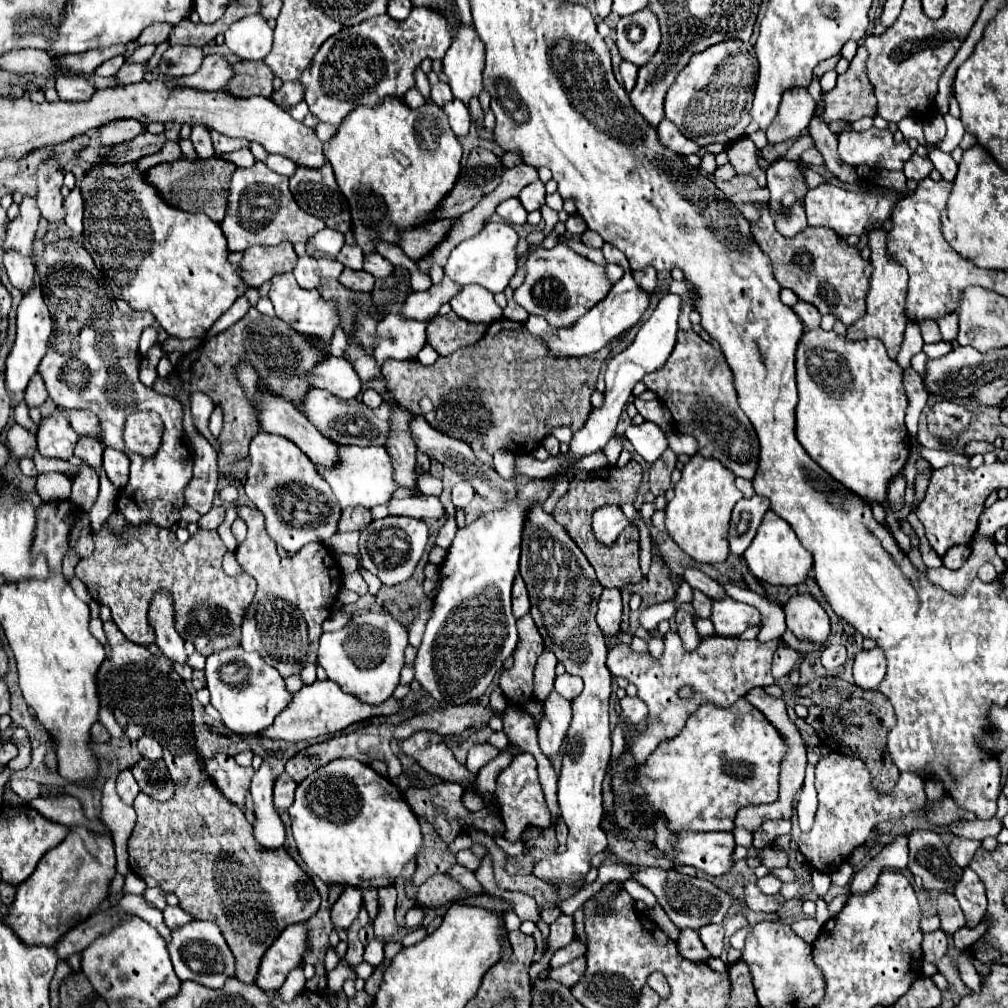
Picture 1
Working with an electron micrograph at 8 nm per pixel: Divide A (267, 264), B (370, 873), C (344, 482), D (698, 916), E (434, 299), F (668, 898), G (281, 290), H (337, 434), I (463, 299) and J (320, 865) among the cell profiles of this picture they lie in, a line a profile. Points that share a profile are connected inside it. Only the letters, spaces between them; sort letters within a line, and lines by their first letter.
A
B J
C
D F
E
G
H
I

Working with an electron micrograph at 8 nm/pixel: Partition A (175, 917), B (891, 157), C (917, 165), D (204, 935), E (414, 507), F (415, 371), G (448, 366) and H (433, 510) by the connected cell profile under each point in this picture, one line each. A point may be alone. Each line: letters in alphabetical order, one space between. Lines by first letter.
A
B
C
D
E H
F G

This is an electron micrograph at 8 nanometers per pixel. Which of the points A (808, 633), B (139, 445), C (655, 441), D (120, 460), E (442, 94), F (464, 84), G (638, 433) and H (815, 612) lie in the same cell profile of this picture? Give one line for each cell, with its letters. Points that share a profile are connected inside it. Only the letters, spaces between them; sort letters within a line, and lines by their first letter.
A H
B
C G
D
E
F

